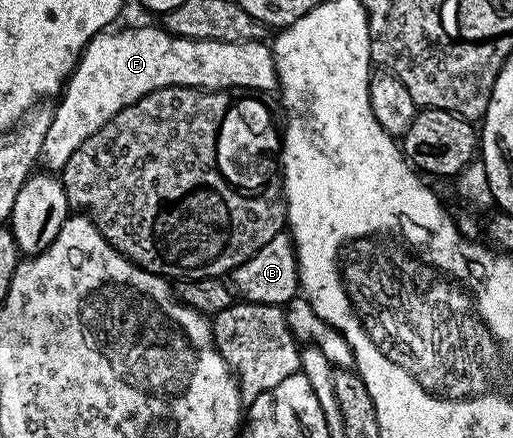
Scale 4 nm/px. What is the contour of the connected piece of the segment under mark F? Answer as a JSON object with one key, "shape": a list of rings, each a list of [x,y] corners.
{"shape":[[[157,24],[154,25],[142,25],[139,29],[122,29],[119,33],[110,33],[114,31],[100,32],[82,50],[78,64],[74,66],[73,73],[66,80],[64,88],[61,90],[60,98],[62,97],[62,102],[57,102],[54,105],[52,127],[48,127],[48,135],[44,135],[44,147],[42,148],[40,161],[47,170],[60,171],[68,163],[68,159],[72,159],[72,151],[76,151],[76,147],[80,147],[80,143],[84,143],[84,139],[96,135],[96,131],[100,131],[100,127],[104,127],[104,123],[108,123],[108,119],[112,119],[112,115],[124,111],[124,107],[136,103],[136,99],[140,99],[157,89],[179,85],[180,87],[192,87],[193,89],[252,89],[267,95],[273,94],[278,89],[278,72],[276,71],[276,63],[274,62],[274,50],[265,40],[224,43],[223,41],[209,41],[208,39],[188,39],[187,37],[177,37],[174,33],[167,33],[165,29],[159,27]]]}

